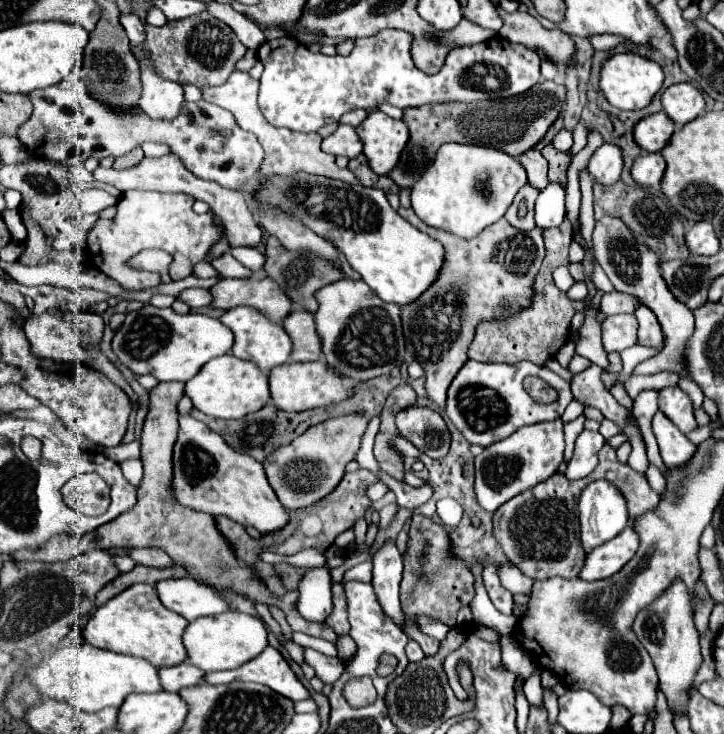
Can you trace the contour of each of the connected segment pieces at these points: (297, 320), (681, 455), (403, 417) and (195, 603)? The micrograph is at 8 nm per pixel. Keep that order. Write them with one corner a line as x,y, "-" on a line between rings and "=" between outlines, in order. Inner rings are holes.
294,310
284,322
282,322
284,330
290,334
292,338
292,354
290,360
292,362
314,362
322,358
320,352
320,334
316,332
316,324
314,324
314,314
306,312
306,310
=
660,410
654,414
652,428
666,466
682,466
694,456
696,446
=
410,406
396,416
400,434
430,458
444,458
450,448
450,432
442,416
428,406
=
190,576
160,580
156,588
162,604
174,612
180,612
188,622
228,610
228,602
222,598
220,590
196,582

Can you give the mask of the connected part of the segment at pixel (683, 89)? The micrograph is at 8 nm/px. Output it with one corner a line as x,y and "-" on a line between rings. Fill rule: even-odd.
674,84
664,90
662,94
662,106
664,112
676,122
680,128
682,124
692,122
698,118
706,106
702,92
692,84

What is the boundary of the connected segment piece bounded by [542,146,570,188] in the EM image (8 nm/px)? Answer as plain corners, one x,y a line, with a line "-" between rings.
544,146
542,148
542,154
546,156
548,164
550,164
550,182
558,182
566,188
566,170
570,166
570,156
564,154
564,152
558,152
558,150
552,150
552,146

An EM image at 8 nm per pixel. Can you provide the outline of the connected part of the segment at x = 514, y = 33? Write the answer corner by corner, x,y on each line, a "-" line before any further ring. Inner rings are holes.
504,12
504,26
500,36
524,44
532,50
542,50
546,58
554,64
574,64
574,40
560,30
546,30
534,16
528,12

